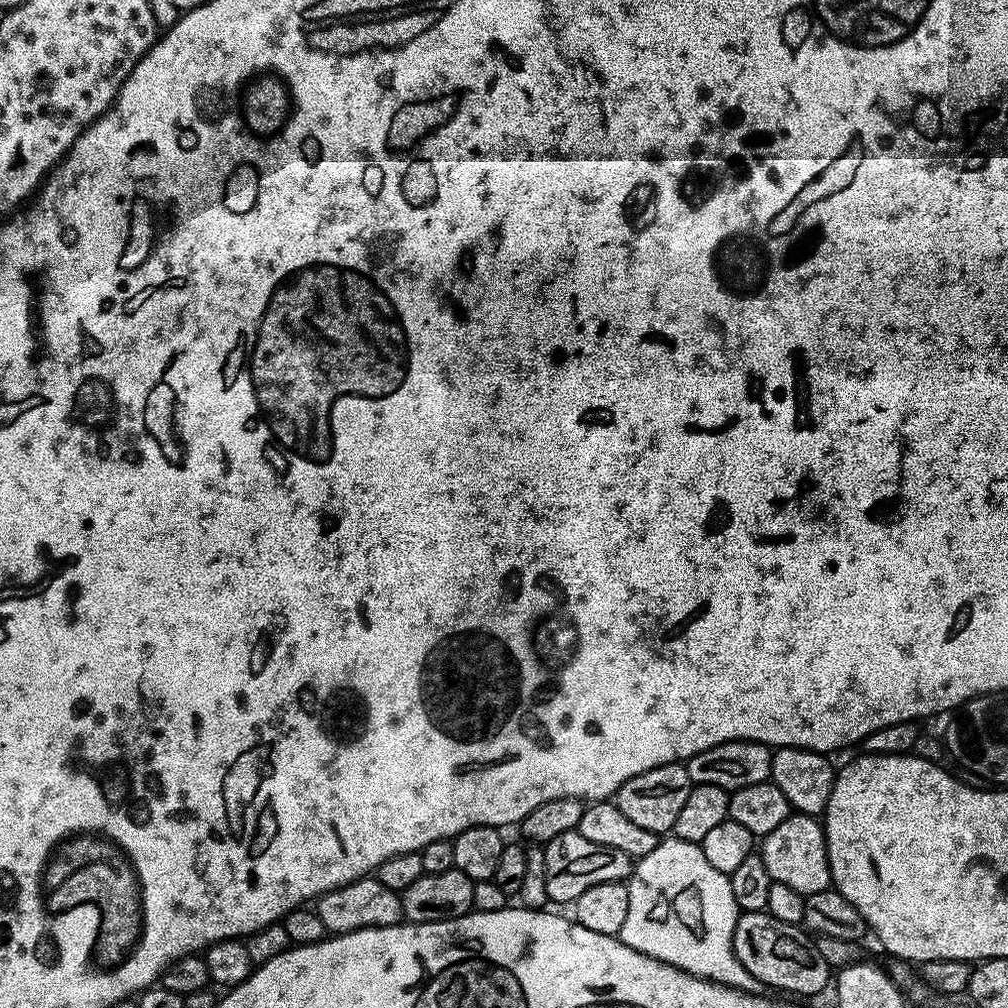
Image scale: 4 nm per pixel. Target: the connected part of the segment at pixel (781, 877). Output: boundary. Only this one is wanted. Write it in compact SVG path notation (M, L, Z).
M803 814L788 816L782 826L770 830L770 834L759 841L758 855L762 862L766 862L766 870L772 881L783 882L793 890L798 890L798 894L805 898L832 888L824 825L817 817Z

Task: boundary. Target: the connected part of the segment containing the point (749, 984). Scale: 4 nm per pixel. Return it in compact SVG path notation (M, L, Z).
M661 839L650 854L635 861L627 881L630 910L619 939L626 946L658 958L715 984L756 992L756 980L734 954L734 926L741 911L734 898L729 873L714 870L699 844Z

